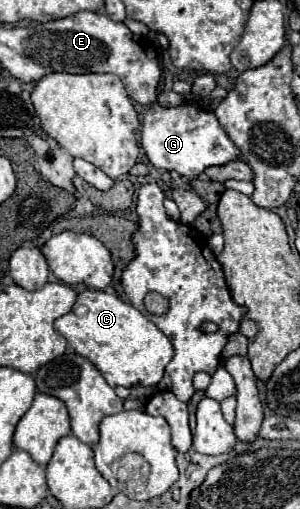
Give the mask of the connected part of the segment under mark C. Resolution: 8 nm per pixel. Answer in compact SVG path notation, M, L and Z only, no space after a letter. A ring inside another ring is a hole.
M81 291L73 309L55 321L55 329L87 361L91 361L111 387L157 385L173 357L173 345L141 311L117 295L103 291Z

